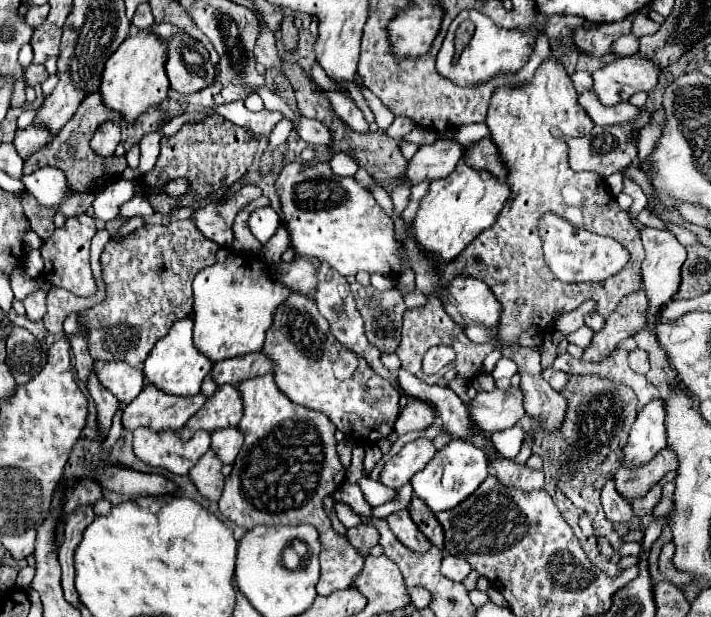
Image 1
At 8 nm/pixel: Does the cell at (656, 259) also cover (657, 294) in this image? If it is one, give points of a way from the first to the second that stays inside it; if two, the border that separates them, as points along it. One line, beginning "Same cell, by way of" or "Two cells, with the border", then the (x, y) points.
Same cell, by way of (652, 268)

